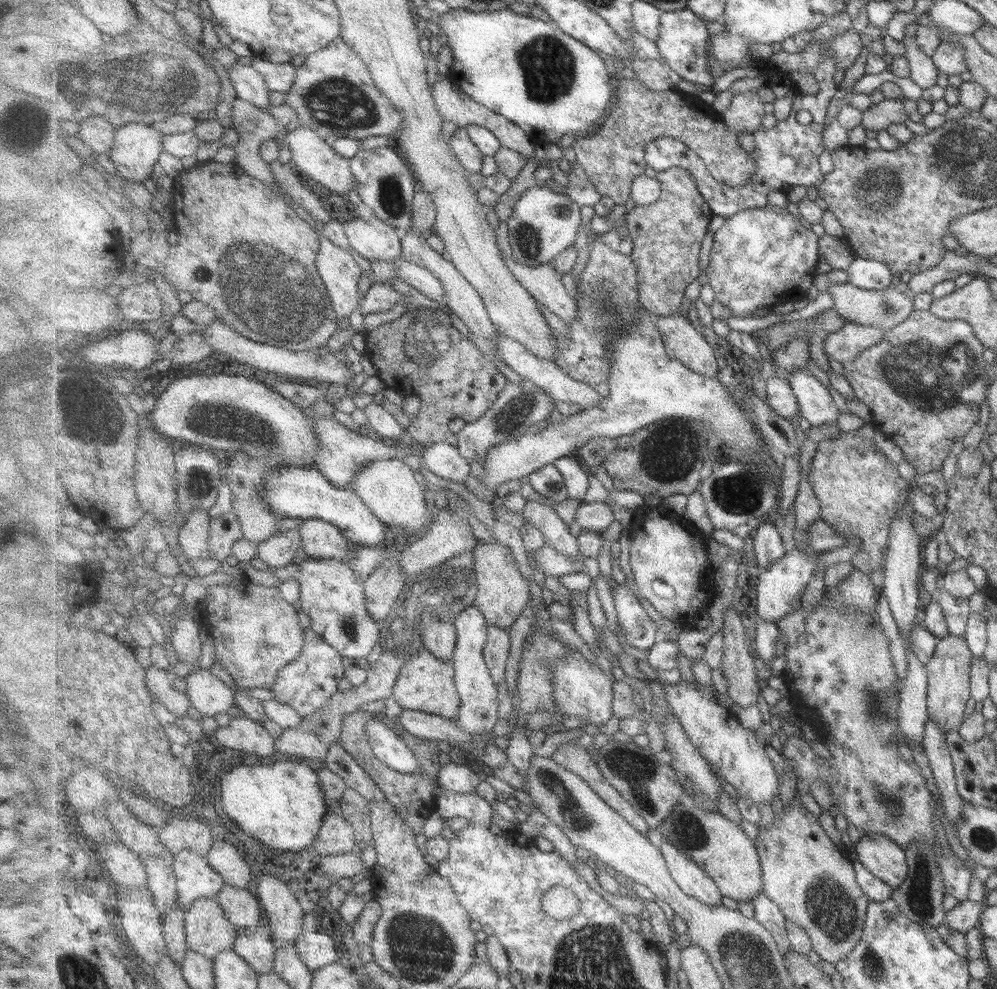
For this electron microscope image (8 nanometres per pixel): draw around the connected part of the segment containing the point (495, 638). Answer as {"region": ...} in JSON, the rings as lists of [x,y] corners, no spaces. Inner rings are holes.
{"region":[[[488,625],[488,639],[484,646],[484,657],[495,681],[504,681],[505,666],[509,660],[511,638],[509,631],[498,626]]]}

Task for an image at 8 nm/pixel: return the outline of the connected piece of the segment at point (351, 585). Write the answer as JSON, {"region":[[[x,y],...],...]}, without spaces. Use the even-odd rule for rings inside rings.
{"region":[[[298,559],[286,568],[271,568],[278,582],[296,580],[300,585],[300,611],[311,617],[310,628],[327,644],[338,649],[349,660],[367,658],[371,650],[379,646],[380,625],[373,620],[366,607],[365,581],[347,560],[341,559]]]}

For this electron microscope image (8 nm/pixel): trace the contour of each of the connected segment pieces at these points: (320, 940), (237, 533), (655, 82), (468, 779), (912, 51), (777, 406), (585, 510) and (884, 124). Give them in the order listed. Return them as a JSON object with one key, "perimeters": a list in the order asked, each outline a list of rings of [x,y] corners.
{"perimeters":[[[[321,931],[301,933],[295,949],[307,968],[314,973],[339,960],[332,935]]],[[[232,513],[212,518],[210,530],[211,556],[215,560],[225,562],[233,555],[233,545],[244,538],[238,518]]],[[[643,57],[629,63],[635,72],[635,76],[642,80],[647,88],[666,91],[675,87],[675,84],[669,78],[672,68],[662,60]]],[[[447,763],[438,774],[439,786],[451,793],[475,793],[479,786],[479,776],[469,766]]],[[[916,36],[903,37],[901,40],[905,45],[905,57],[910,64],[911,80],[922,89],[931,88],[937,84],[937,76],[941,73],[936,67],[933,57],[925,54],[920,49]]],[[[773,374],[766,376],[765,381],[769,406],[783,418],[791,420],[797,412],[799,416],[799,403],[789,381]]],[[[600,501],[580,502],[574,518],[582,531],[592,530],[598,533],[605,532],[615,522],[615,514],[611,506]]],[[[903,97],[895,100],[885,99],[879,104],[873,104],[864,112],[861,126],[863,129],[880,133],[887,130],[891,124],[904,123],[907,120],[909,113],[904,107]]]]}

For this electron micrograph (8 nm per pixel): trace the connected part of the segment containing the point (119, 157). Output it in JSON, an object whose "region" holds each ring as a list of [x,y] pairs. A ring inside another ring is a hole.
{"region":[[[149,122],[127,123],[123,128],[116,128],[116,135],[111,150],[107,153],[115,166],[115,172],[129,182],[151,181],[153,168],[163,154],[162,147],[165,135]]]}

